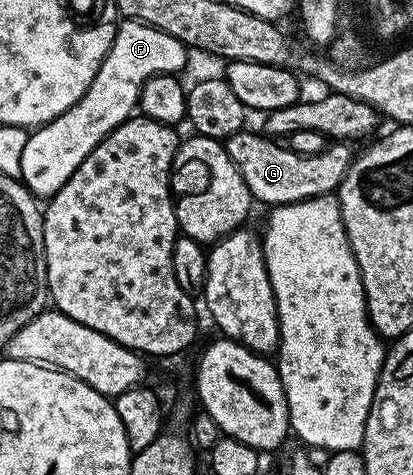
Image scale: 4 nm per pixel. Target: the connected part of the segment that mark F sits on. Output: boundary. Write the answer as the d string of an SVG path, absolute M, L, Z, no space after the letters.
M123 20L114 30L114 42L108 51L108 55L102 60L98 74L94 82L84 91L84 95L68 111L64 111L56 119L52 119L46 125L37 126L30 133L28 143L24 143L24 155L20 155L20 169L22 171L21 182L38 199L49 199L64 187L64 183L84 163L84 159L109 135L113 129L120 127L125 121L135 116L138 108L138 96L142 90L142 84L161 73L181 74L181 69L186 65L187 46L176 40L172 35L160 31L151 25L145 25L143 21Z

